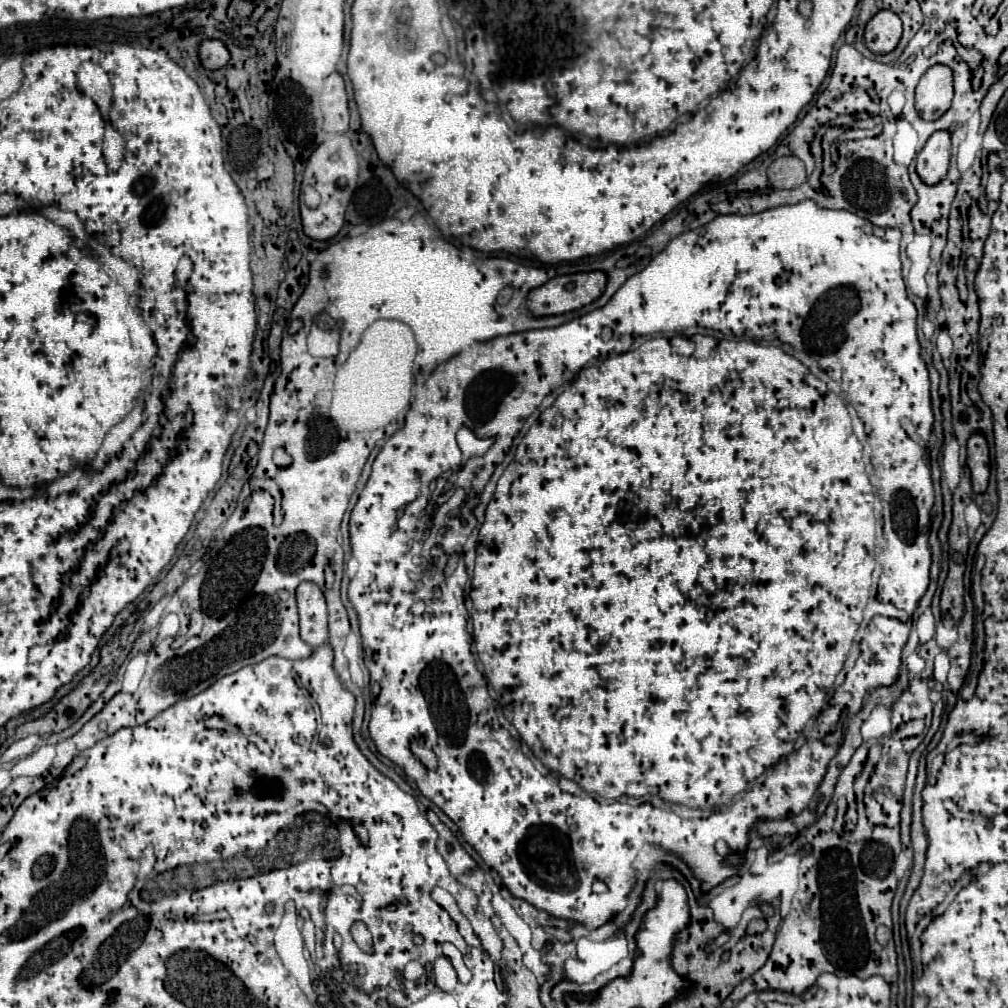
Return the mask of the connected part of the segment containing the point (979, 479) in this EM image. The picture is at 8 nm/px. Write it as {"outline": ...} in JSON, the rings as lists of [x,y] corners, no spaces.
{"outline":[[[975,433],[969,437],[967,441],[967,467],[971,469],[971,483],[973,483],[973,491],[975,493],[983,493],[987,489],[989,483],[989,447],[983,435]]]}

